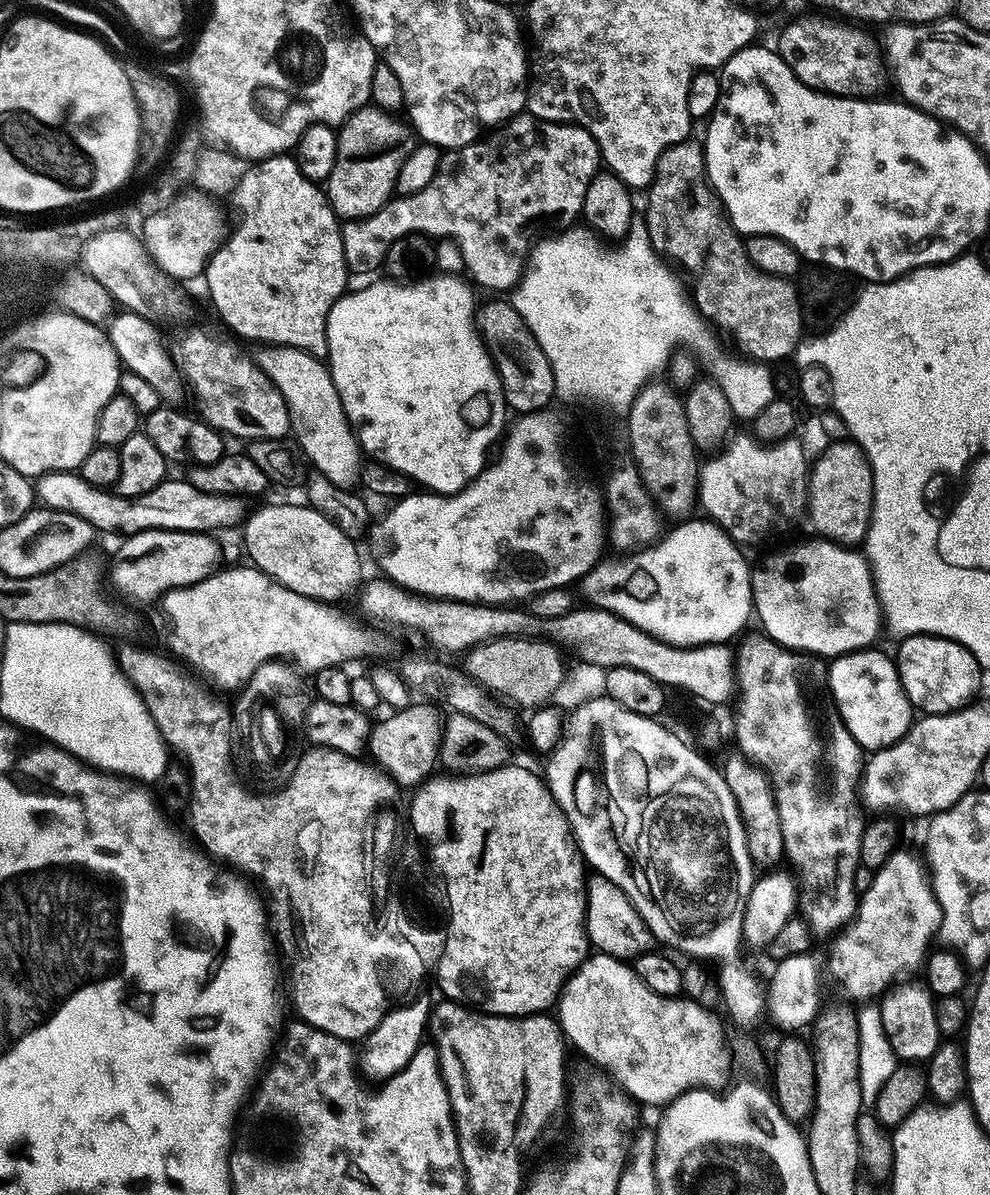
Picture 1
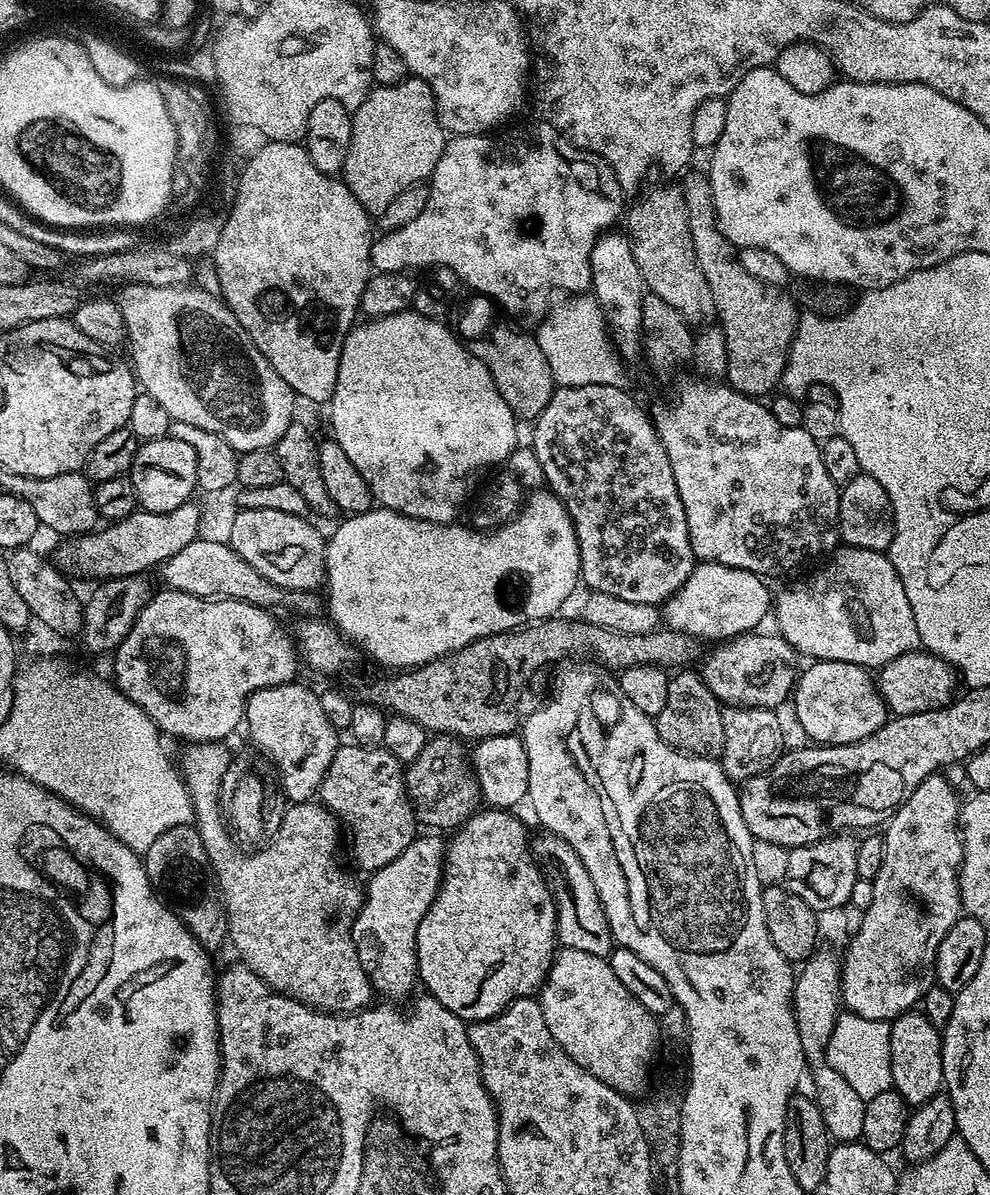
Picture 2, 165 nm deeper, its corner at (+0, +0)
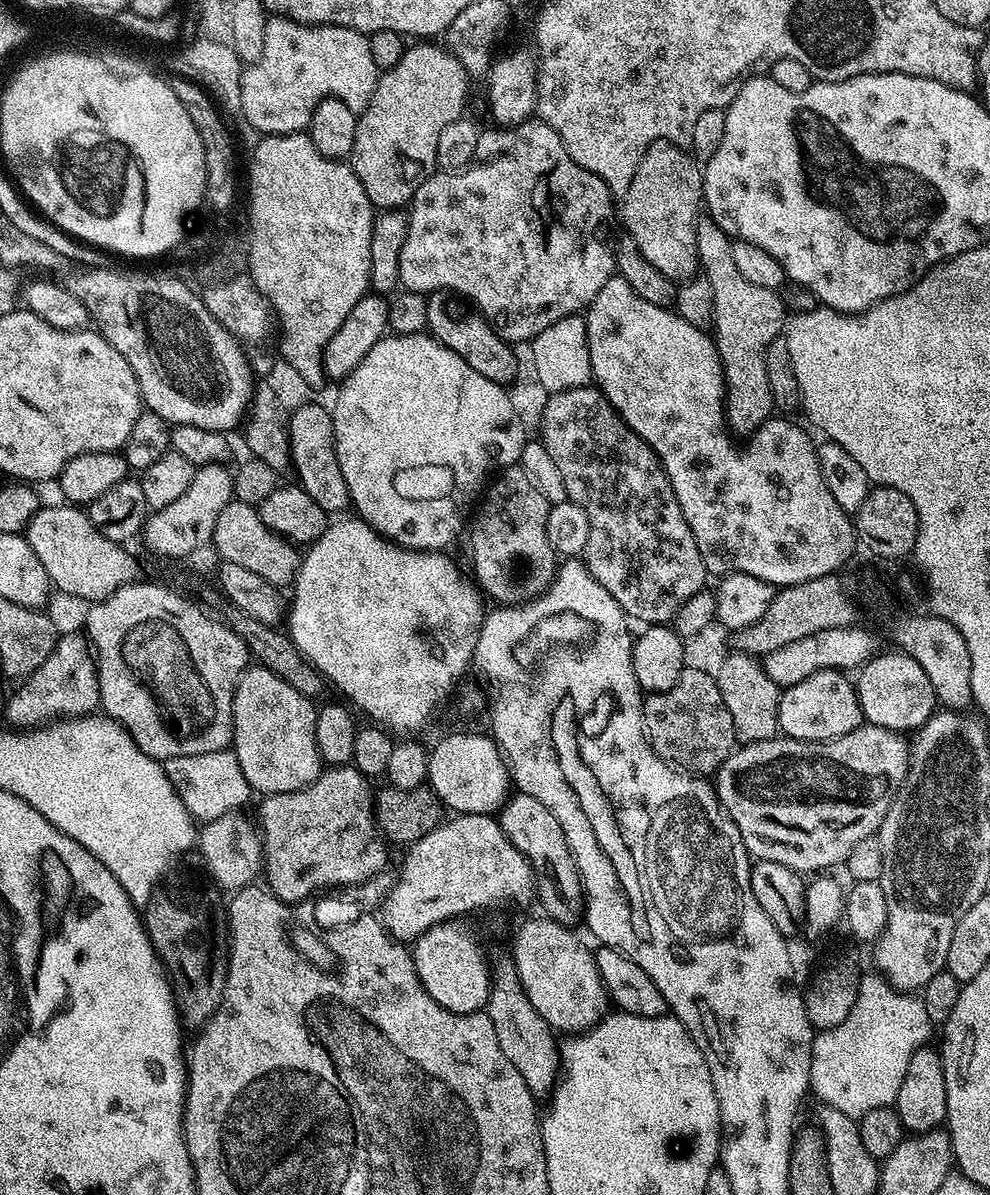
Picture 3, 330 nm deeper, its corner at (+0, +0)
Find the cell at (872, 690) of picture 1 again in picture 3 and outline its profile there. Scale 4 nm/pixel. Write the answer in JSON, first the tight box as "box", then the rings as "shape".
{"box":[778,672,862,740],"shape":[[[815,672],[802,682],[783,689],[778,706],[778,728],[789,740],[837,740],[862,723],[856,685],[843,672]]]}

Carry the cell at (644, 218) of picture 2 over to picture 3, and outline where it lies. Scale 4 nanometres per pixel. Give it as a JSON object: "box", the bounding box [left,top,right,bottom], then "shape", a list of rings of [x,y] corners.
{"box":[622,140,704,282],"shape":[[[655,140],[646,150],[642,162],[638,162],[638,170],[630,182],[630,190],[622,198],[622,204],[627,235],[635,241],[638,250],[642,250],[646,262],[662,270],[662,274],[674,282],[691,280],[697,275],[700,259],[696,249],[696,223],[702,218],[704,174],[701,165],[681,145],[671,144],[669,140]]]}

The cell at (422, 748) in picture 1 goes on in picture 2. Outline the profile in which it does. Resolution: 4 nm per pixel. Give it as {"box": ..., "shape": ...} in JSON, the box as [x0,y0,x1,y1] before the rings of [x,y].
{"box":[318,743,417,870],"shape":[[[341,743],[337,747],[328,767],[328,773],[324,775],[324,781],[318,789],[318,796],[329,809],[335,810],[341,817],[348,816],[352,830],[356,834],[356,856],[368,870],[375,870],[394,862],[394,858],[398,858],[398,854],[402,854],[402,850],[406,850],[406,846],[410,846],[412,841],[417,839],[416,810],[408,798],[408,788],[404,784],[405,769],[400,760],[394,758],[394,754],[390,754],[383,746],[349,743]]]}

